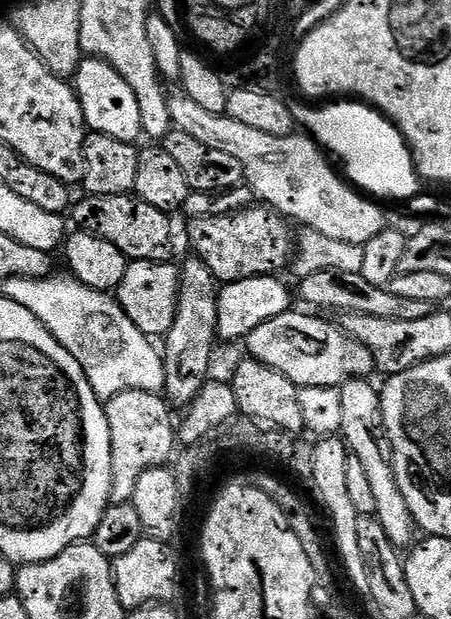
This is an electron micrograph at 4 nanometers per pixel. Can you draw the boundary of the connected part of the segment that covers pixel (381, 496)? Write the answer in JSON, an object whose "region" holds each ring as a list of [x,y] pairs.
{"region":[[[367,377],[349,379],[339,388],[342,410],[341,438],[346,443],[348,452],[355,455],[365,469],[377,500],[375,518],[381,521],[389,541],[395,548],[407,549],[412,546],[416,538],[414,535],[417,535],[415,518],[409,513],[409,505],[405,505],[405,497],[401,497],[401,489],[393,473],[391,443],[387,440],[387,430],[383,428],[383,410],[379,404],[380,392],[371,381]]]}

